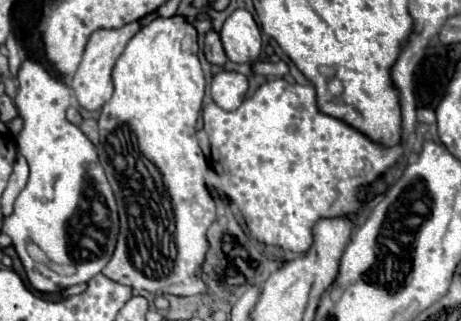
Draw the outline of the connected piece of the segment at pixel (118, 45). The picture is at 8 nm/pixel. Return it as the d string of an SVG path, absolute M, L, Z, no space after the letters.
M128 23L120 29L98 29L90 35L88 39L88 45L86 45L86 51L82 55L82 63L76 71L76 75L72 77L72 91L80 103L82 109L86 111L98 111L110 97L112 97L112 91L114 91L114 85L112 85L112 69L114 69L114 63L116 59L122 55L126 43L140 31L140 23Z

